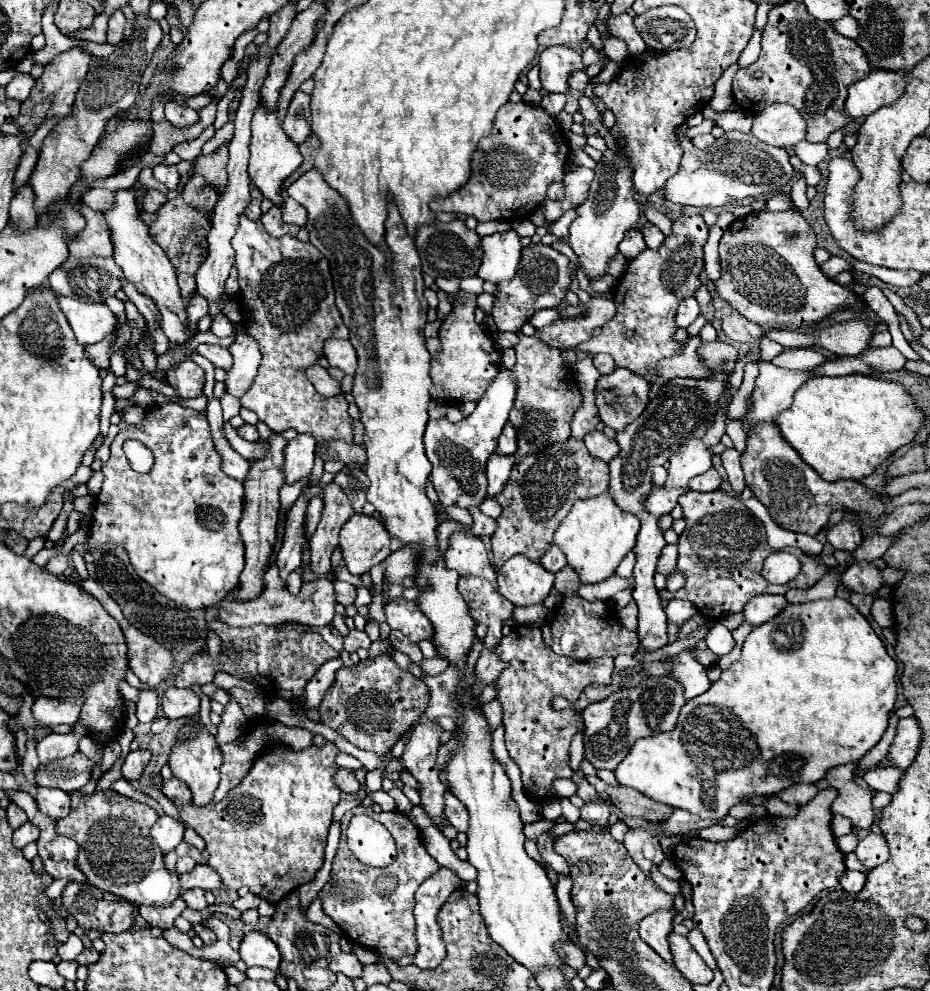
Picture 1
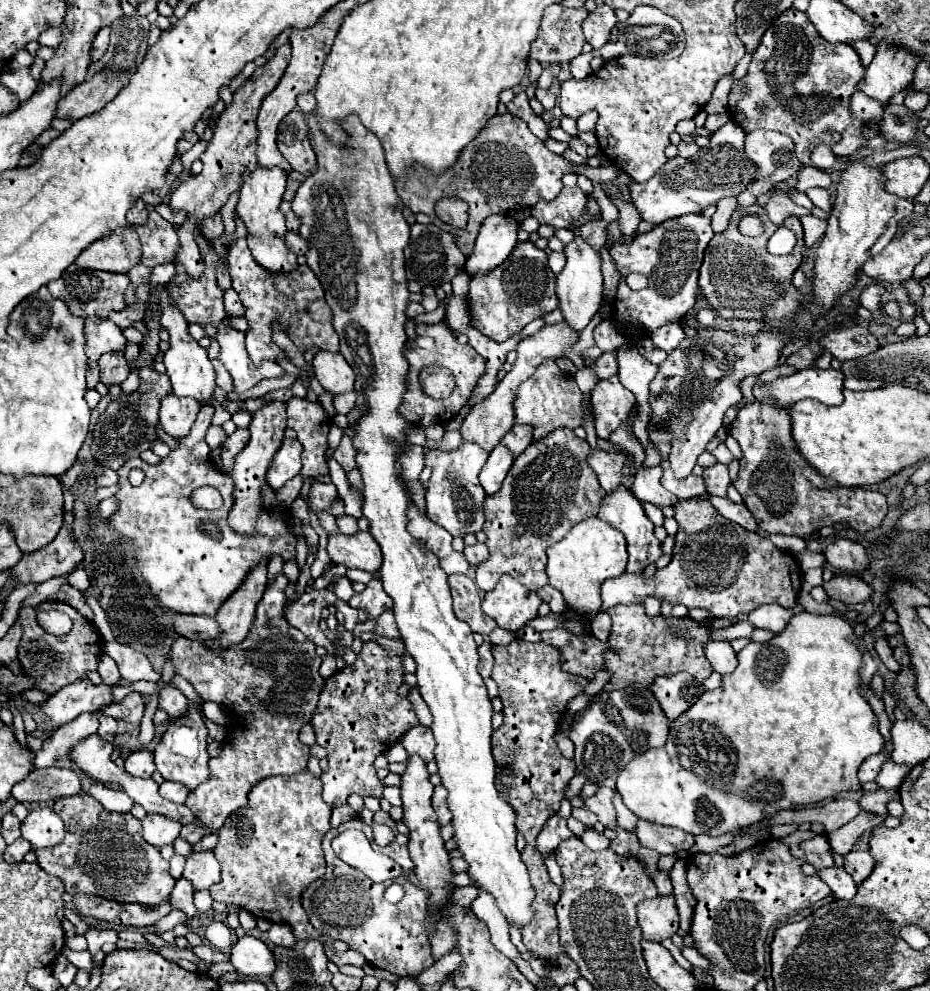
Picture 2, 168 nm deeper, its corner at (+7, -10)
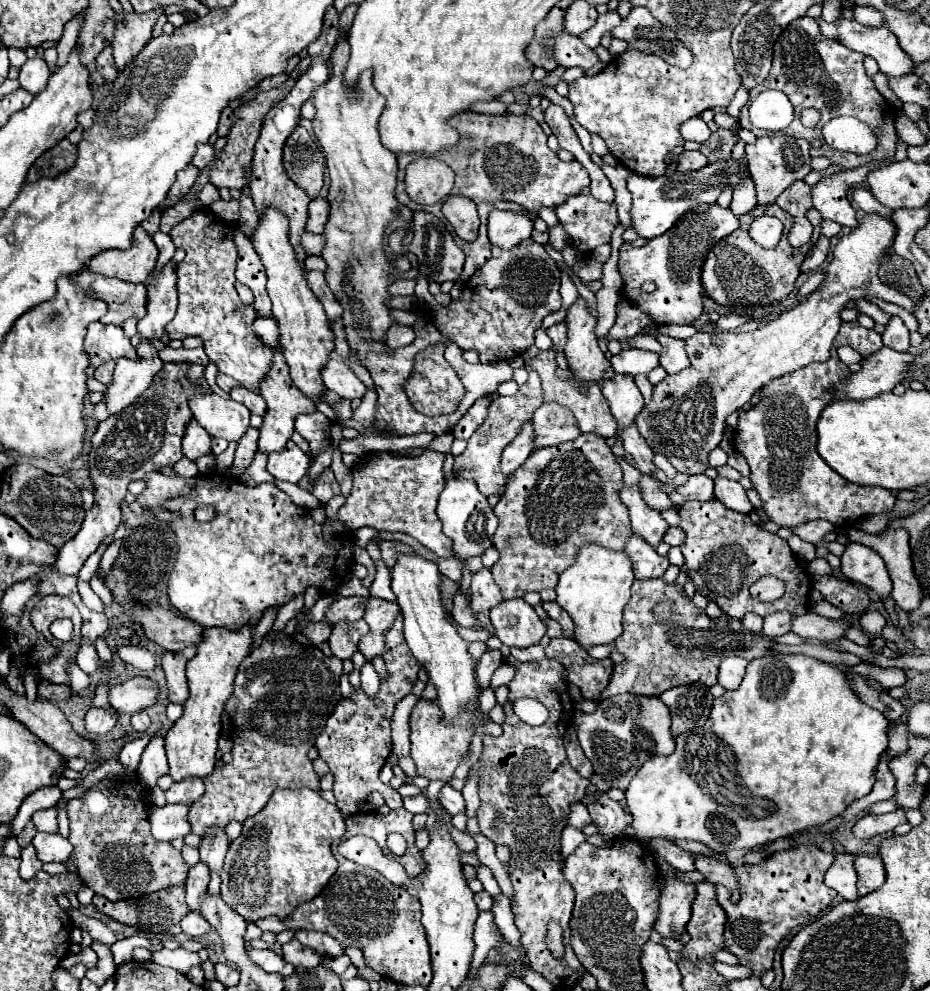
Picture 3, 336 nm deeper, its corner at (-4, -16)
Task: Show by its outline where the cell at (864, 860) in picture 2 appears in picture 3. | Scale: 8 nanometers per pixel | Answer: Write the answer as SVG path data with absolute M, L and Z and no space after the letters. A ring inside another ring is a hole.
M858 854L854 858L854 868L858 872L858 894L860 896L866 896L866 894L878 890L886 880L884 864L878 854L874 854L874 856Z

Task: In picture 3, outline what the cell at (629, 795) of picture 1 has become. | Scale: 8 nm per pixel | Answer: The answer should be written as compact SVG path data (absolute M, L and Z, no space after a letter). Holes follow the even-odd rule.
M694 854L694 866L700 874L706 876L708 882L712 884L724 884L728 886L734 894L738 892L738 884L736 884L736 878L734 878L734 870L730 864L722 864L718 860L712 860L708 856L702 856L702 854Z

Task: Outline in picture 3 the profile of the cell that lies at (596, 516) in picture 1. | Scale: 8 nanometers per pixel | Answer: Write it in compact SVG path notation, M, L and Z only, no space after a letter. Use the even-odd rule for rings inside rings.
M586 544L580 548L572 566L568 566L556 586L556 602L574 620L574 638L582 648L594 644L612 644L622 634L622 610L630 600L630 586L634 582L632 560L626 552L612 552L600 544Z

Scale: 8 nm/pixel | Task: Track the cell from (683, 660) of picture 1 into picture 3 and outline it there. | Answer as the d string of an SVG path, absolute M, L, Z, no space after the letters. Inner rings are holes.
M684 684L666 690L660 700L670 708L672 736L678 736L706 722L714 696L702 684Z

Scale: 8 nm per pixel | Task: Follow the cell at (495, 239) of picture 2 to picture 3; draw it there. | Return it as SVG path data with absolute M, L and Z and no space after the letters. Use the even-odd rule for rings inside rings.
M492 210L488 218L488 238L492 246L502 250L516 248L522 240L530 238L534 222L518 212Z

